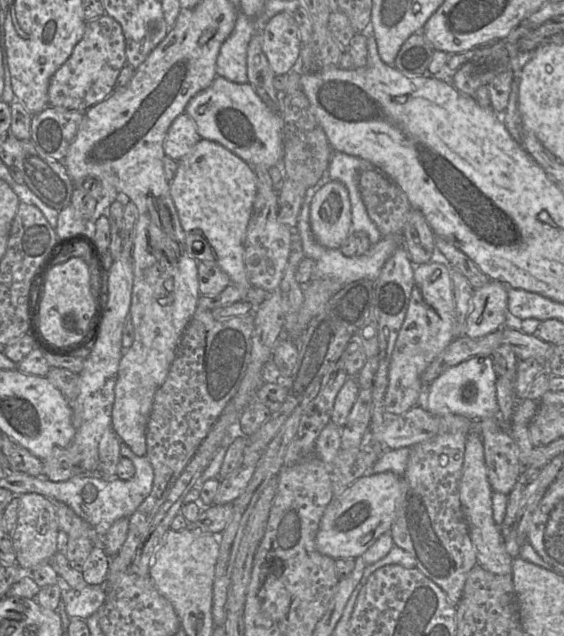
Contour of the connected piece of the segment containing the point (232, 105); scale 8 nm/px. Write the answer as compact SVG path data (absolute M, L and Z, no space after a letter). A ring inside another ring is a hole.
M216 76L209 87L190 99L184 113L193 119L202 139L224 146L249 165L270 169L281 164L283 116L267 107L250 83L238 84Z

